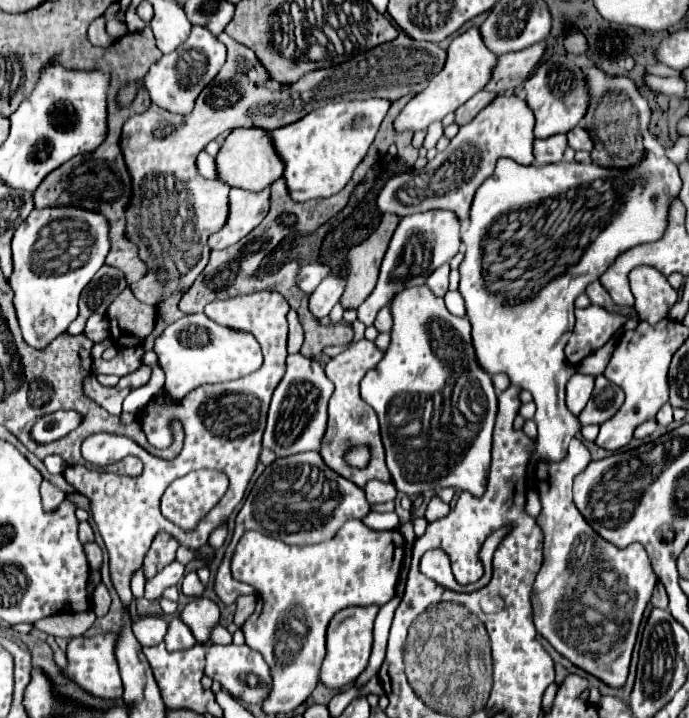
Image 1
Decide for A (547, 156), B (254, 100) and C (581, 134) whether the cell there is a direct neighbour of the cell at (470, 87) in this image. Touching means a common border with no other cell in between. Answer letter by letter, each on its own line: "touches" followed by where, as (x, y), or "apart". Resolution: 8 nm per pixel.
A: apart
B: touches (436, 73)
C: apart

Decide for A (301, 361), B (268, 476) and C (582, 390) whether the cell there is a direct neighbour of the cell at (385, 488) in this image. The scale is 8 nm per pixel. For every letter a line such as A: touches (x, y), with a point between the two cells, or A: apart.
A: apart
B: touches (366, 497)
C: apart

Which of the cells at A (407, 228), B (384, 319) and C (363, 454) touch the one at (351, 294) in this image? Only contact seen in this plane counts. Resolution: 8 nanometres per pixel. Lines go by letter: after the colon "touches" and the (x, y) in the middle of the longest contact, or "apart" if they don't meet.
A: touches (381, 263)
B: apart
C: apart

